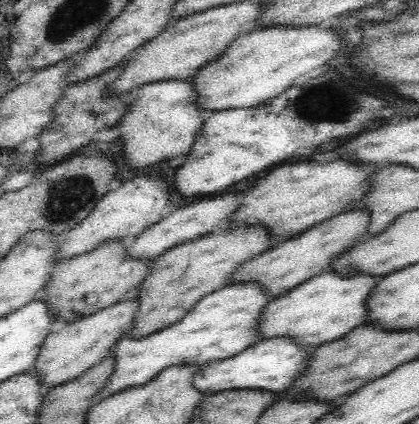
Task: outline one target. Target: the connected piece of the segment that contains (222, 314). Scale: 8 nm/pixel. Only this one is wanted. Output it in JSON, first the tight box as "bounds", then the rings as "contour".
{"bounds":[102,281,275,397],"contour":[[[258,281],[234,283],[234,285],[226,285],[214,291],[210,296],[204,297],[194,307],[194,310],[191,310],[178,323],[168,325],[164,329],[139,338],[122,337],[116,348],[111,352],[112,356],[116,356],[116,367],[114,367],[114,373],[112,373],[110,381],[106,383],[106,387],[102,391],[103,397],[130,386],[144,385],[169,365],[208,363],[238,355],[238,353],[249,349],[262,340],[260,337],[260,319],[269,304],[274,301],[275,297],[271,297],[269,291]]]}

